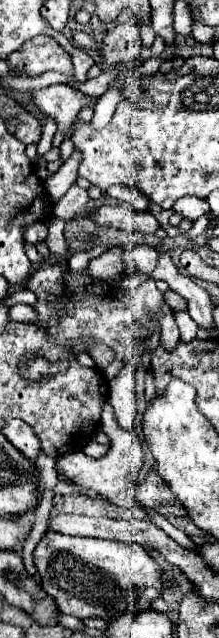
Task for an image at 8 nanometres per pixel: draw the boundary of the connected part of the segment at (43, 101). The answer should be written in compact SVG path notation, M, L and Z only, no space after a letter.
M66 84L48 86L44 90L32 90L32 100L42 110L42 114L52 116L58 124L57 132L53 139L53 146L58 147L63 142L64 132L68 126L76 120L78 112L86 106L96 104L96 98L82 94L80 90L74 90Z

